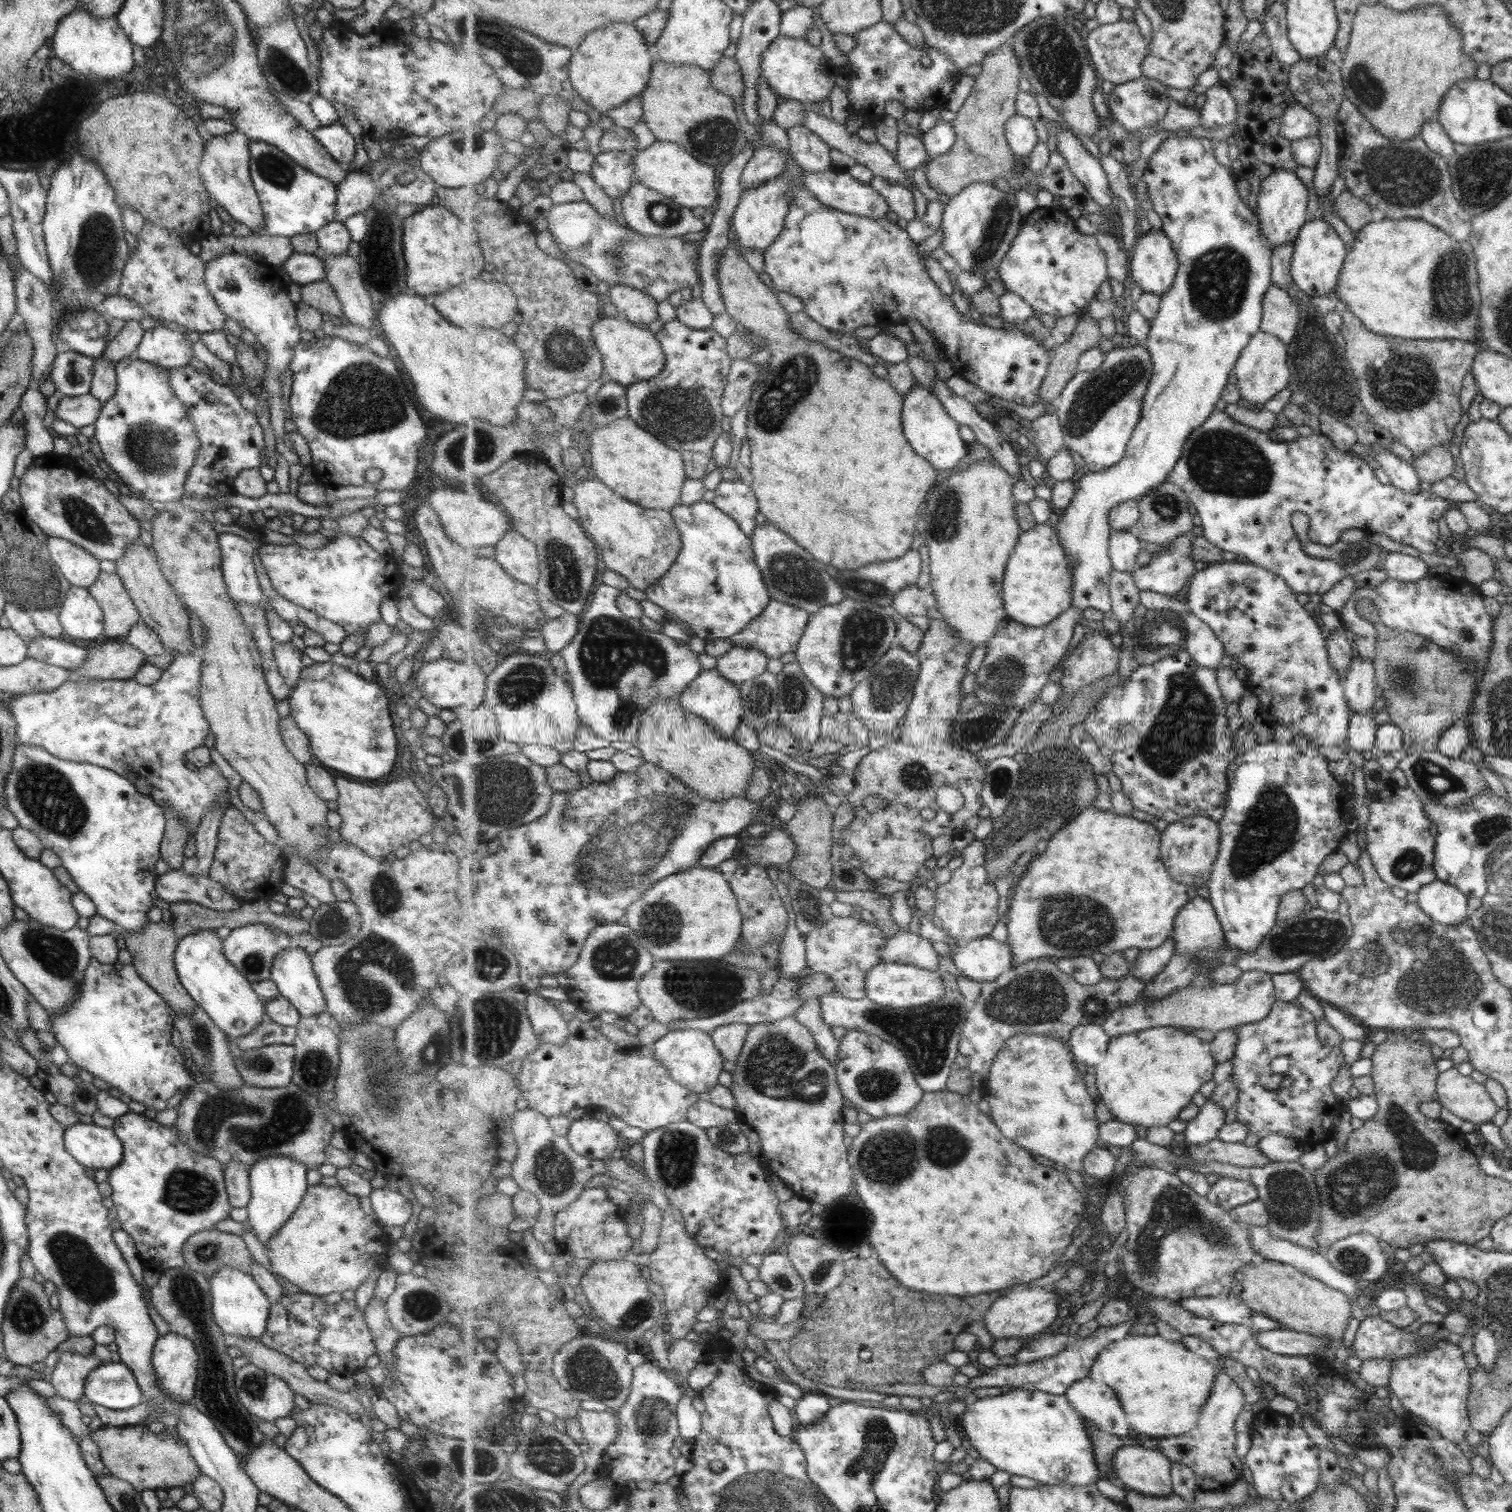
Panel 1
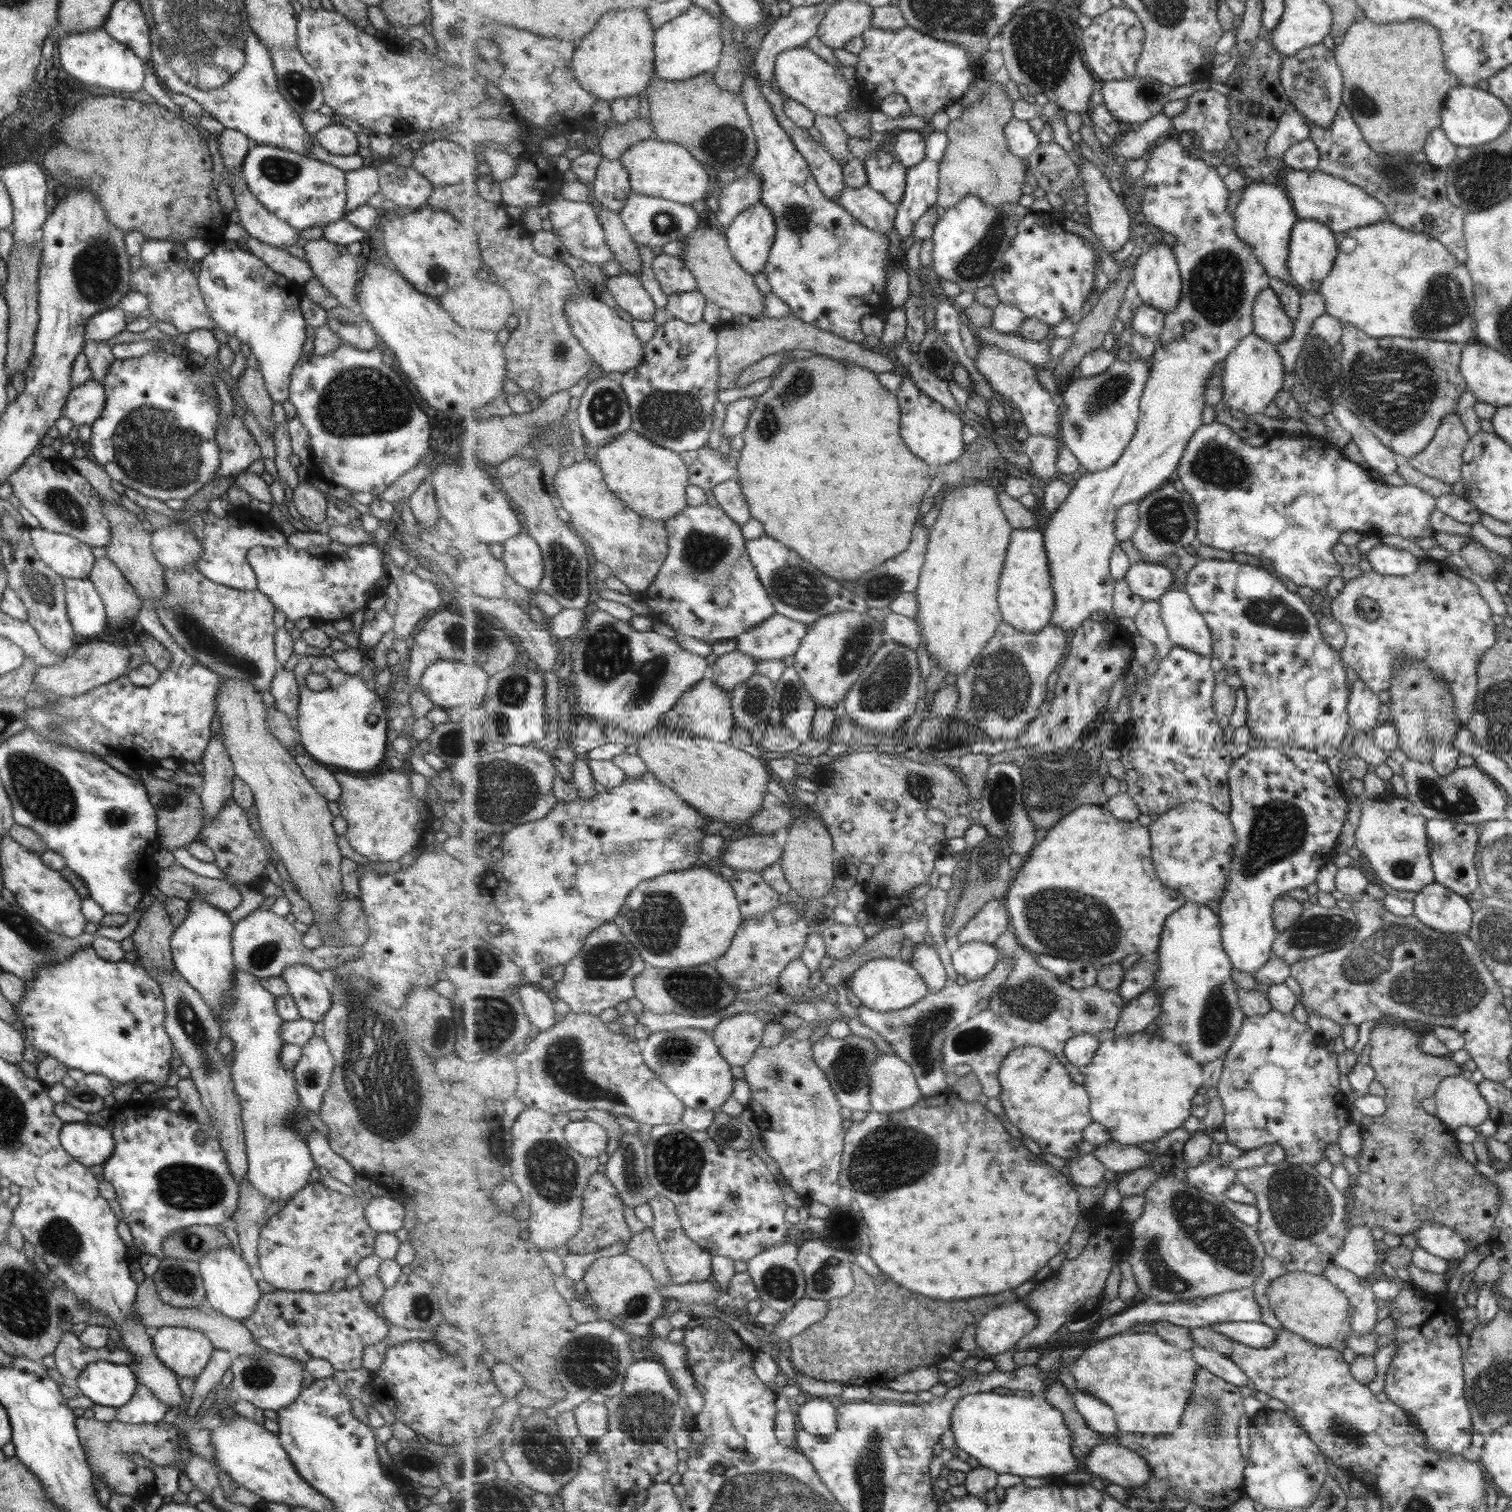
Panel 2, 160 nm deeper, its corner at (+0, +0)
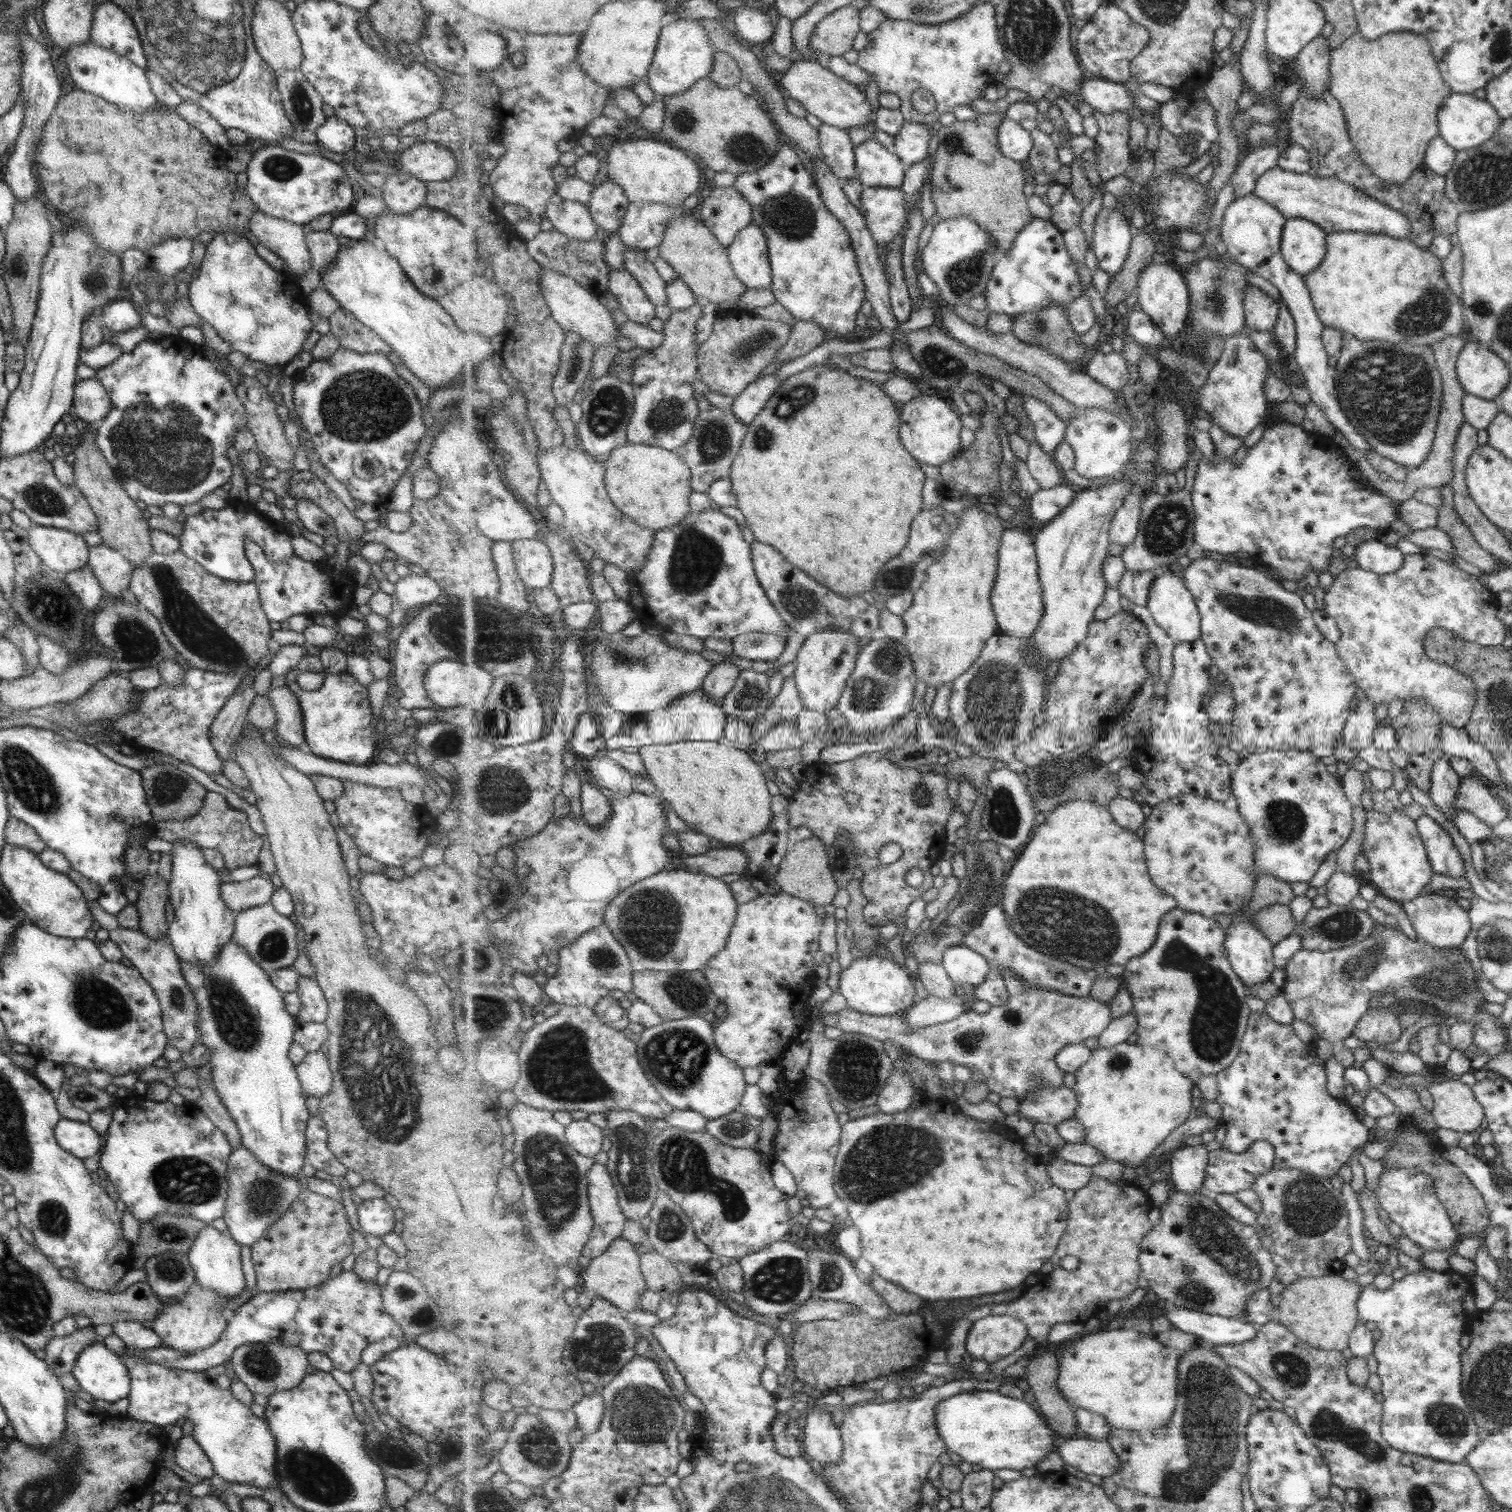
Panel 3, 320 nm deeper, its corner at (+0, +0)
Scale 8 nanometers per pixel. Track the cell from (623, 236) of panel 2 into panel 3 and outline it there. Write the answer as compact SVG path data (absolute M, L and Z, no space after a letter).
M624 245L626 248L623 254L624 268L631 271L631 274L639 281L643 290L646 291L646 295L655 306L670 306L666 282L659 274L654 261L647 260L645 250Z

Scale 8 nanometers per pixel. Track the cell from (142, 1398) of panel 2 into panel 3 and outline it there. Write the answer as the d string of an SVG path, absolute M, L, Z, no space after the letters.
M137 1355L121 1357L130 1378L130 1389L126 1396L128 1400L126 1416L162 1428L187 1420L193 1424L192 1437L209 1459L217 1476L228 1483L243 1483L245 1486L255 1486L259 1490L267 1490L267 1488L279 1490L274 1471L275 1441L266 1421L253 1415L249 1406L236 1399L230 1389L219 1389L213 1379L205 1376L205 1371L181 1370L179 1367L163 1366Z

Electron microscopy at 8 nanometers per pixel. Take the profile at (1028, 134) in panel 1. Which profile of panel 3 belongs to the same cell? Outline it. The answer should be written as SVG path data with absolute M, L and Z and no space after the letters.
M1005 119L999 128L1000 149L1013 160L1027 160L1034 149L1034 138L1020 122Z

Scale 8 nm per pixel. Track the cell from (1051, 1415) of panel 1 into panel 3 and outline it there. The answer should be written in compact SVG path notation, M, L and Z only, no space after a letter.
M972 1390L952 1396L940 1402L936 1408L936 1425L940 1437L945 1441L949 1451L958 1454L962 1460L970 1464L979 1464L983 1469L1023 1470L1037 1466L1051 1451L1057 1452L1053 1429L1043 1412L1035 1410L1024 1399L1011 1398L998 1391Z

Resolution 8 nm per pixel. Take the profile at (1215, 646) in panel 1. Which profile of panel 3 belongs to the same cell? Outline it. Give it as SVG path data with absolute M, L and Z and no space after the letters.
M1161 569L1152 584L1151 598L1147 609L1153 616L1156 624L1166 631L1174 642L1189 642L1202 638L1202 617L1193 594L1184 584L1183 578L1166 569Z

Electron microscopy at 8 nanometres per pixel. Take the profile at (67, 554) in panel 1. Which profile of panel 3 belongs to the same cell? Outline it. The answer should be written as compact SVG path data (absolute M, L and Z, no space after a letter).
M31 525L27 532L29 547L47 569L63 576L86 565L88 547L82 536L36 525Z

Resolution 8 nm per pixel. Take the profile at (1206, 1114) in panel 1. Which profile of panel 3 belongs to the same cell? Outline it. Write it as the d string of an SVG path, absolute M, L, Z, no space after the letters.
M1205 1144L1177 1149L1170 1162L1171 1179L1176 1190L1187 1193L1205 1191L1209 1160L1210 1152Z

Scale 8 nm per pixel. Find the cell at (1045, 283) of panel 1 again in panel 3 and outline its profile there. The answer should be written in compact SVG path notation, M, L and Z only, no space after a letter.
M1035 217L1019 233L1013 248L994 266L984 295L988 308L1001 314L1020 315L1047 308L1053 303L1065 308L1082 293L1078 266L1067 248L1063 231L1050 219Z

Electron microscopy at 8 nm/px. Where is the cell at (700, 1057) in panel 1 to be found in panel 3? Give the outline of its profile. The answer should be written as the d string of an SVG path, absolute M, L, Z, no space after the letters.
M705 1018L671 1019L651 1026L640 1034L637 1044L643 1071L671 1106L694 1110L709 1120L739 1110L747 1087L743 1067L718 1050L715 1026Z

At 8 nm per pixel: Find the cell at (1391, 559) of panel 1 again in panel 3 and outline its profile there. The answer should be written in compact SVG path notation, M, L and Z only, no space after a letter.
M1376 539L1357 544L1353 559L1357 567L1374 574L1391 574L1403 564L1403 554L1397 548L1385 546Z

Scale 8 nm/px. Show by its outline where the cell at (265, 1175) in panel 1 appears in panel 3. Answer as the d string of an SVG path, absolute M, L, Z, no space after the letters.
M227 939L219 950L214 954L214 957L210 960L210 963L206 965L196 965L195 963L188 963L179 960L179 970L182 974L183 980L186 982L187 988L193 995L195 1005L197 1005L197 1029L199 1029L199 1041L201 1045L205 1046L205 1049L209 1051L209 1061L206 1063L211 1066L211 1085L217 1093L217 1097L221 1101L221 1104L225 1107L225 1110L231 1115L233 1122L235 1123L236 1129L240 1134L240 1143L249 1150L257 1162L261 1162L263 1166L267 1166L272 1171L291 1175L292 1177L298 1178L300 1176L300 1168L304 1164L305 1156L305 1139L304 1130L306 1129L307 1119L310 1117L305 1107L305 1092L301 1089L301 1086L296 1076L296 1066L291 1063L287 1054L292 1044L293 1031L297 1026L295 1018L287 1014L284 1008L284 1002L282 993L280 993L275 985L270 981L269 975L262 968L259 968L255 961L236 943L233 939Z

